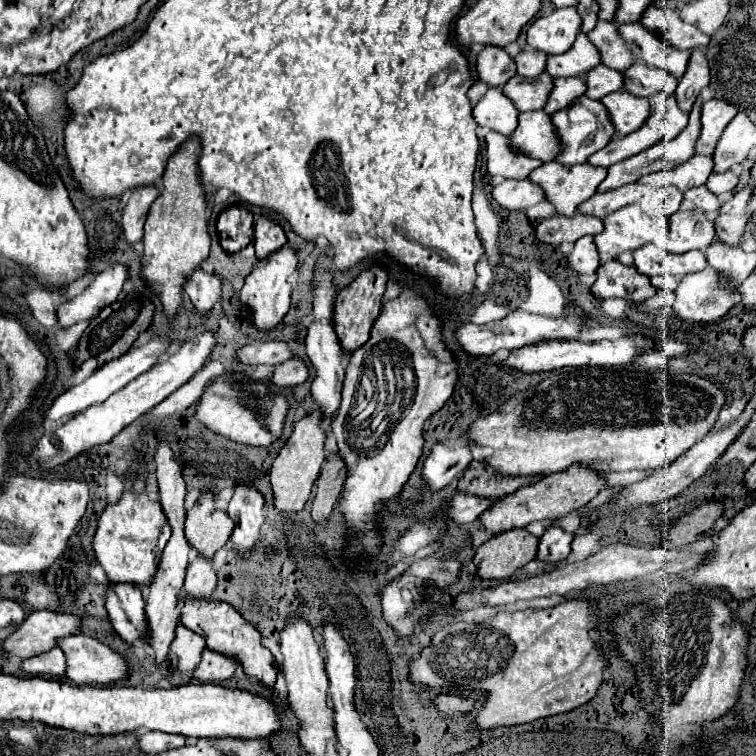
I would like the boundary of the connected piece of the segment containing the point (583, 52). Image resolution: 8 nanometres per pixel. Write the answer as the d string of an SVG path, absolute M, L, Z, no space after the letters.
M579 33L573 47L563 55L549 55L545 63L545 71L551 77L573 77L583 75L589 67L599 65L599 51L591 45L585 33Z

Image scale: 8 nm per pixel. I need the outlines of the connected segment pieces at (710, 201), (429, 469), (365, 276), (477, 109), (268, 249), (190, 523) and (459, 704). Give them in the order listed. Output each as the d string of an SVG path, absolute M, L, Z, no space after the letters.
M705 185L685 191L685 193L683 193L683 199L693 201L693 205L695 205L697 209L705 211L705 213L709 213L709 211L717 211L717 209L721 207L721 203L717 201L717 197L715 197L711 191L707 191Z
M437 443L431 455L425 459L421 479L431 493L445 489L465 467L471 463L471 449L469 445L461 445L457 449L449 449Z
M373 265L371 269L363 271L349 287L345 287L337 297L335 297L335 311L333 311L333 327L339 337L339 345L343 353L351 355L357 347L361 347L369 339L369 331L379 317L381 309L381 297L385 291L387 283L387 271L379 265Z
M489 89L483 99L473 107L473 117L479 127L489 127L501 135L511 135L517 127L519 111L501 93L501 89Z
M261 217L257 221L255 237L253 237L257 259L265 259L267 255L283 249L285 243L287 243L287 237L285 237L283 229L277 223L273 223L273 221L265 219L265 217Z
M205 493L187 511L185 537L199 555L213 559L213 555L227 543L233 531L233 523L225 511L217 511L213 495Z
M439 695L435 697L435 703L441 713L455 715L455 713L467 713L473 709L473 699L461 699L457 695Z

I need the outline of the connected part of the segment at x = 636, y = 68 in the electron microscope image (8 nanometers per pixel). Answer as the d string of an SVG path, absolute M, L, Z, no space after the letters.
M643 63L631 65L627 71L623 71L623 89L635 97L651 97L659 91L665 91L673 95L677 87L677 79L669 75L663 69L651 69Z

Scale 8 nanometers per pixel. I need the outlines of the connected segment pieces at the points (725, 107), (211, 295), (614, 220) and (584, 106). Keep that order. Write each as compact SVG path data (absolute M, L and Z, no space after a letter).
M711 99L705 101L701 107L701 133L695 143L697 155L711 155L715 149L715 143L719 135L723 133L723 127L737 115L737 107L723 99Z
M197 269L187 281L185 293L189 295L195 309L205 315L217 305L217 301L221 301L221 279Z
M627 205L603 219L603 233L595 235L595 245L599 253L609 253L613 259L623 251L639 249L649 239L651 219L643 215L637 205Z
M581 95L579 99L575 99L569 107L565 107L563 111L557 111L551 115L551 121L553 121L553 127L555 127L555 135L561 143L561 151L557 153L555 161L557 163L563 163L563 165L577 165L577 163L585 163L589 155L593 155L595 151L603 149L615 129L609 121L609 115L607 115L607 109L599 103L599 101L593 101L585 95Z

